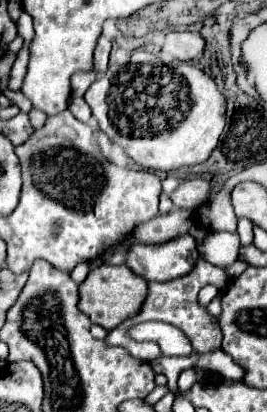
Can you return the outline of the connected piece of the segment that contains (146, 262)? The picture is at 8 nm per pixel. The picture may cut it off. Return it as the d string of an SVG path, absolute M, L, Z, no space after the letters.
M190 235L166 243L136 243L126 253L126 267L146 281L170 281L192 271L198 255L190 255Z

